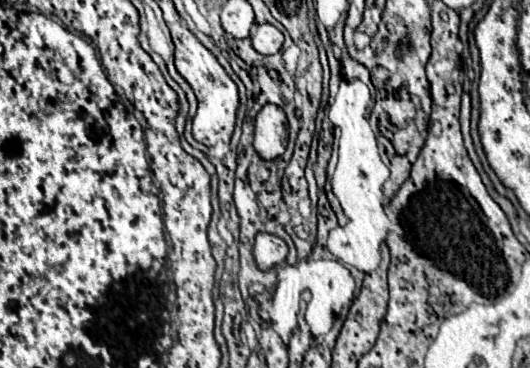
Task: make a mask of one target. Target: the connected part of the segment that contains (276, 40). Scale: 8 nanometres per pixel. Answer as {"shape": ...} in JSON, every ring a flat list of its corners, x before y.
{"shape":[[270,23,256,25,254,35,250,39,252,39,252,47,260,55,276,55,284,45,284,35]]}

